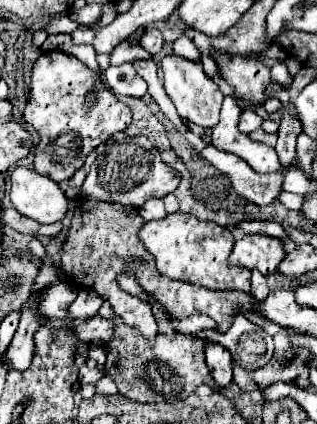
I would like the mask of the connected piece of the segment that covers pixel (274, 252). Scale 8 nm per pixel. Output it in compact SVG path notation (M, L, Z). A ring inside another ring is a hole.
M244 235L234 243L230 263L258 269L262 275L270 275L278 269L284 257L284 241L270 235Z

